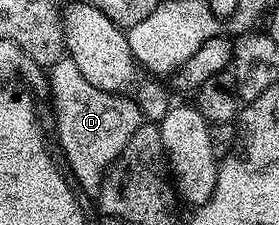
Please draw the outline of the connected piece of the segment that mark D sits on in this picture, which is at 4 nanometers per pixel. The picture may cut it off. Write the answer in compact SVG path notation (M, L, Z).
M66 55L49 68L50 91L54 97L54 113L58 143L70 165L71 176L79 190L92 199L100 194L100 185L109 166L120 157L134 131L143 124L144 116L137 100L102 91L86 79L86 75Z

